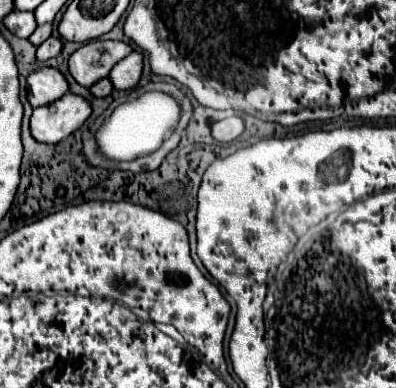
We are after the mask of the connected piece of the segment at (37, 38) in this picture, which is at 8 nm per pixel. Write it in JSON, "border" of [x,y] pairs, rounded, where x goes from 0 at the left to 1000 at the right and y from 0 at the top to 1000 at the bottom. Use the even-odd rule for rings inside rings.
{"border":[[[106,62],[106,67],[96,67],[86,82],[81,82],[81,93],[71,98],[86,119],[101,119],[116,98],[126,98],[126,88],[131,88],[131,62]]]}

